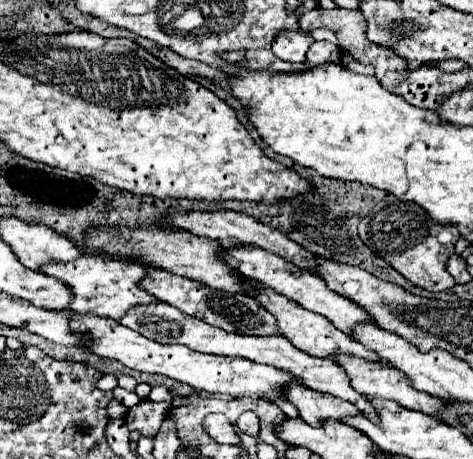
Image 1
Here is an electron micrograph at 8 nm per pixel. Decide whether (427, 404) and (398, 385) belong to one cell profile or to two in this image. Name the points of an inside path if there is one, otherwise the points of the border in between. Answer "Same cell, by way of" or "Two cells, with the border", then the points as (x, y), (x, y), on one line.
Same cell, by way of (412, 396)

